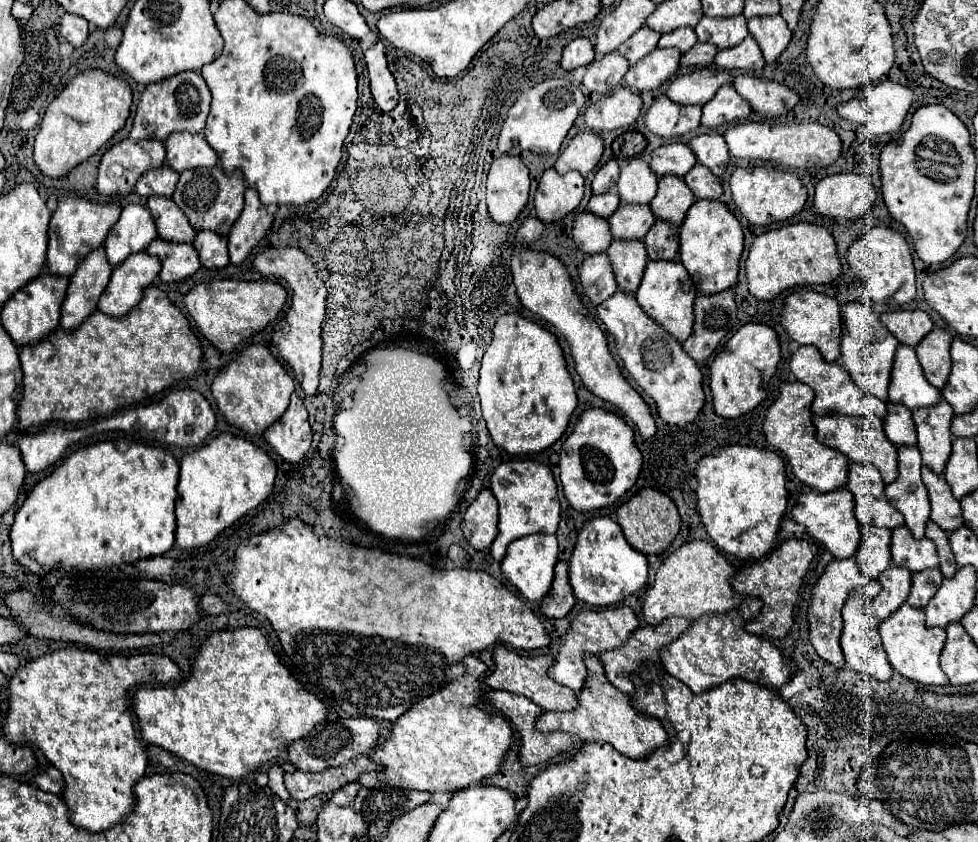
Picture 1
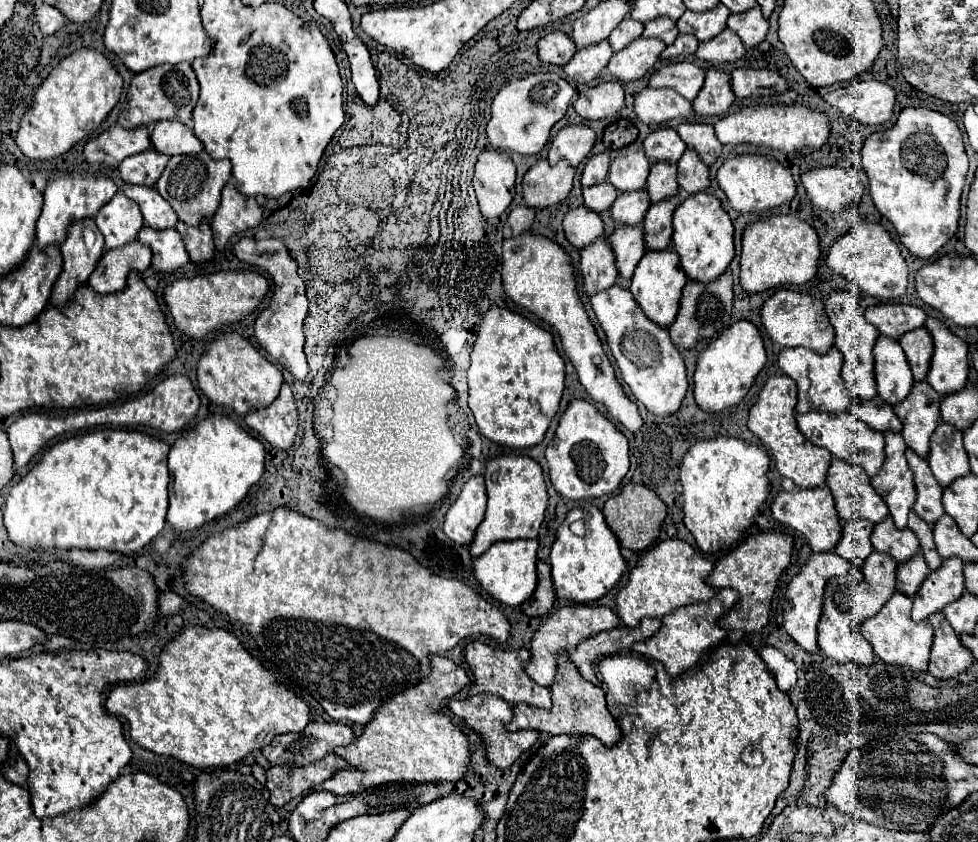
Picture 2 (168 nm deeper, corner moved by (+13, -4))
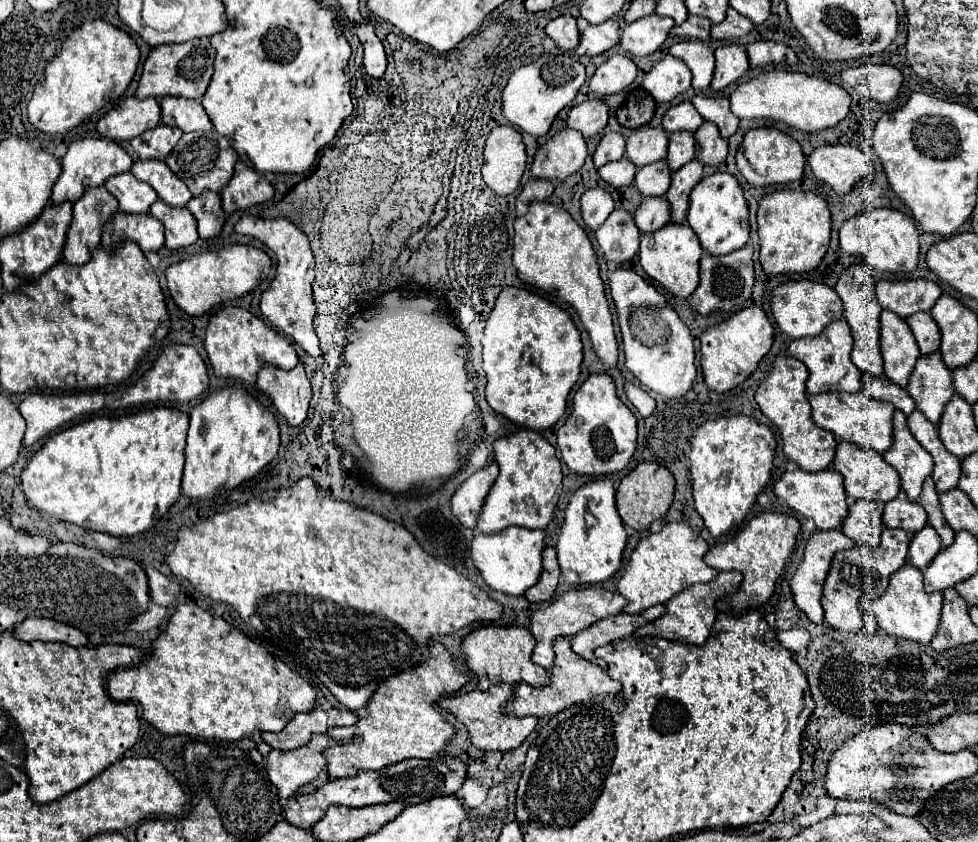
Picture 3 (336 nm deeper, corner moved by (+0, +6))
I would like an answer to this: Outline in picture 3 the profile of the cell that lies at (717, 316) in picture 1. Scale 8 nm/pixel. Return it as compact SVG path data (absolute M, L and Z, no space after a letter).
M747 244L727 256L707 256L701 258L701 282L697 290L689 296L689 304L697 314L711 314L711 312L739 312L745 308L747 300L751 298L753 290L753 248Z

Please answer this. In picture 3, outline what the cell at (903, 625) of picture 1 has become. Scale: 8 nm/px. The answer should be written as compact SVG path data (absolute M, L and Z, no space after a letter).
M903 566L899 572L895 572L889 580L889 588L881 598L875 598L871 602L871 612L877 618L877 624L881 630L885 630L891 636L907 638L919 644L931 644L931 638L937 634L939 622L941 622L941 604L943 594L925 594L923 590L923 574L917 568Z

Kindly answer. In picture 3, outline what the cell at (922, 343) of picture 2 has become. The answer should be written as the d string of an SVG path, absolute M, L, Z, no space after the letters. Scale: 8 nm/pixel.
M917 312L915 316L907 318L909 328L913 330L913 336L919 344L919 350L923 356L935 354L941 346L941 332L937 328L937 322L929 312Z

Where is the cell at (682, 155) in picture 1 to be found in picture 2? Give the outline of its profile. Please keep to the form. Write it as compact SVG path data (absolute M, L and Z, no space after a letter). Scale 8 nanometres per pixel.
M656 128L644 140L644 152L654 162L666 160L670 164L676 164L684 154L684 150L686 142L682 142L682 138L674 128Z

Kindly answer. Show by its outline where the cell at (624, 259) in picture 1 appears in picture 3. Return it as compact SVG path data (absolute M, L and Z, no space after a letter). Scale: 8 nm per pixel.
M647 198L635 210L635 226L639 232L657 232L663 224L669 222L669 204L665 198Z

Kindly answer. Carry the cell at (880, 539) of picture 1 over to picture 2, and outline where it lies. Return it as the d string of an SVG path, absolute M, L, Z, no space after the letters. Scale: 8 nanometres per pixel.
M864 518L846 522L842 528L842 538L836 544L834 552L840 554L842 558L846 558L850 564L860 568L872 552L872 544L870 544L872 528L874 528L874 524L866 522Z

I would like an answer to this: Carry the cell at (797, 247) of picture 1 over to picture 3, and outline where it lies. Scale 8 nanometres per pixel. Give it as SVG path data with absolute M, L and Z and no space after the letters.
M777 190L759 202L759 262L767 274L811 272L823 260L831 238L831 214L825 200L813 192Z

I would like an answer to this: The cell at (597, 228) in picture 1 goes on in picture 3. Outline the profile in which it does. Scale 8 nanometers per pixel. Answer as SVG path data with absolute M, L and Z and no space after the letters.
M591 188L581 196L581 216L591 230L597 230L613 210L615 210L615 204L609 192L601 188Z

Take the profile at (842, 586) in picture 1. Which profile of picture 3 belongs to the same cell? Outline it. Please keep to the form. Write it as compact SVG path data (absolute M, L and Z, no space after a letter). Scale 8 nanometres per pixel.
M827 530L827 532L815 532L809 542L807 542L807 548L805 548L805 556L803 556L803 562L799 564L797 572L793 574L791 578L791 590L793 590L793 600L797 604L797 608L801 612L805 612L805 616L813 622L813 624L823 624L823 606L821 606L821 596L823 596L823 584L825 584L825 578L827 578L827 572L831 568L831 560L835 556L835 552L841 552L841 550L847 550L847 548L853 548L853 540L843 536L841 530Z

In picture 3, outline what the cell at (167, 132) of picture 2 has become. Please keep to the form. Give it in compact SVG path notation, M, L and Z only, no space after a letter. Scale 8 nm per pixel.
M163 98L161 102L161 116L163 116L163 124L167 126L175 126L181 128L183 132L209 132L213 130L213 124L205 112L205 108L201 106L201 102L193 102L193 100L177 100L177 98Z

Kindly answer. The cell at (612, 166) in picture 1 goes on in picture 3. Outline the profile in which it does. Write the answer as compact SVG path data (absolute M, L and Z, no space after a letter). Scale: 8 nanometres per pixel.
M607 132L603 136L603 140L599 142L595 154L593 154L593 162L595 168L601 168L607 162L615 162L621 160L625 156L625 140L621 134L617 132Z

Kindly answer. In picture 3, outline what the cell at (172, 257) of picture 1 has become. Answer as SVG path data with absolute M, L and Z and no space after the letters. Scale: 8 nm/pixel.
M157 200L151 206L151 216L163 222L165 226L165 246L169 250L191 246L199 240L197 220L189 214L187 208L167 208L163 200Z

